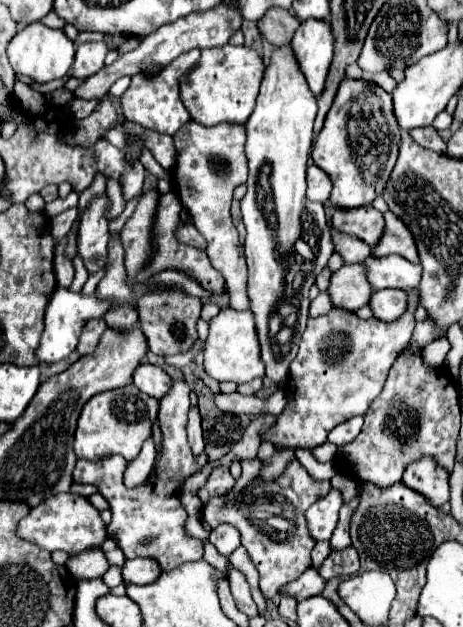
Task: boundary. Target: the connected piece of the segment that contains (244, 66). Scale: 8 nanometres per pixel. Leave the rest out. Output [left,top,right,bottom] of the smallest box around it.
[182,44,264,126]

